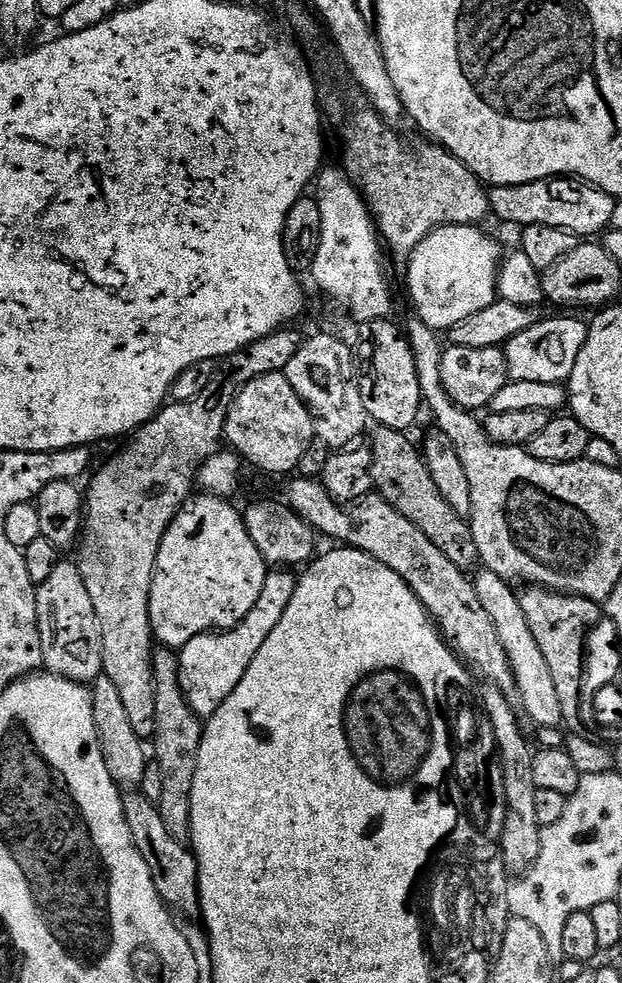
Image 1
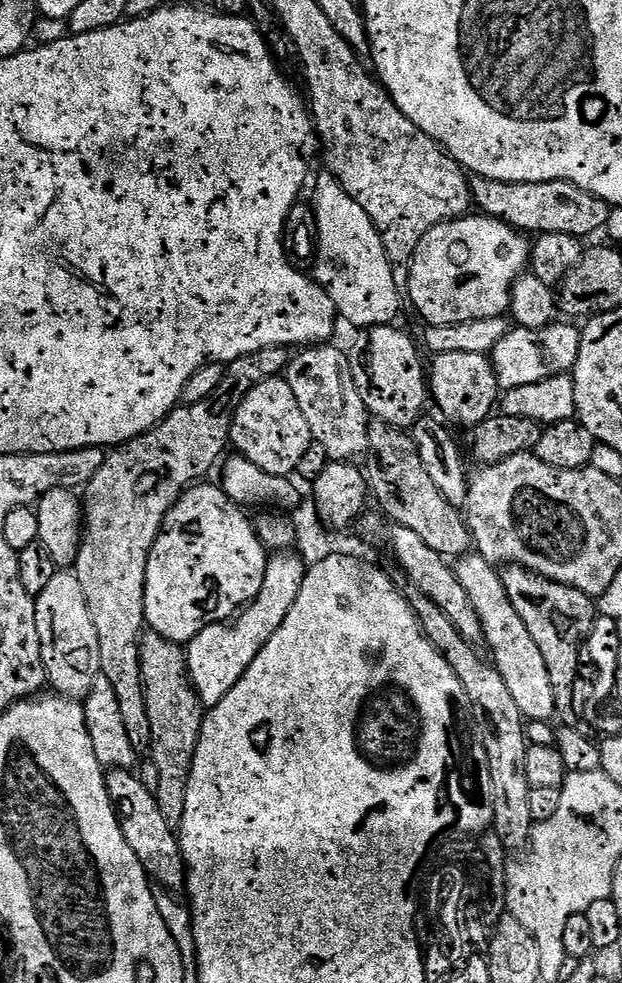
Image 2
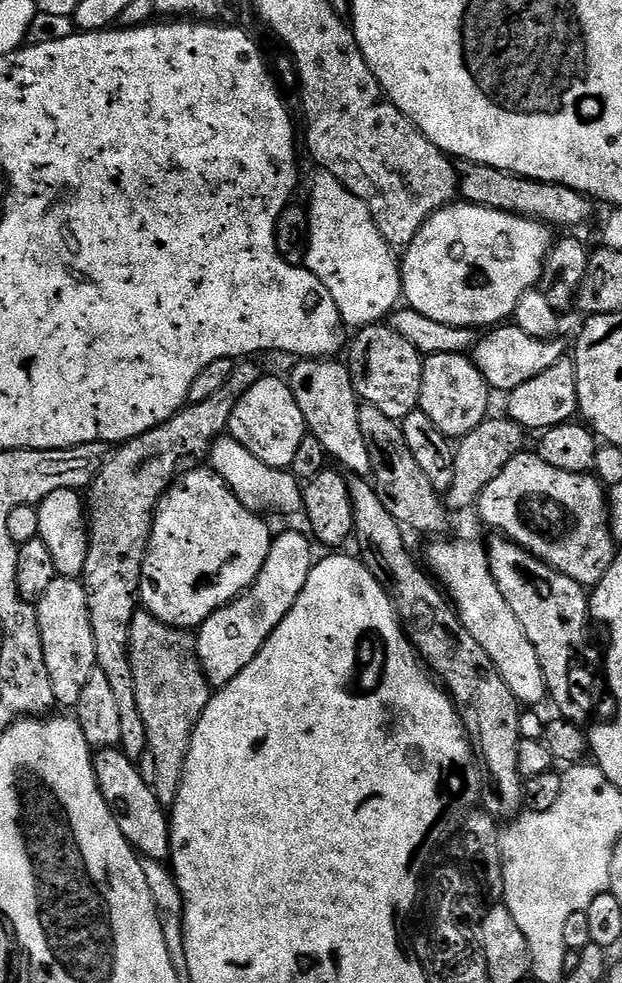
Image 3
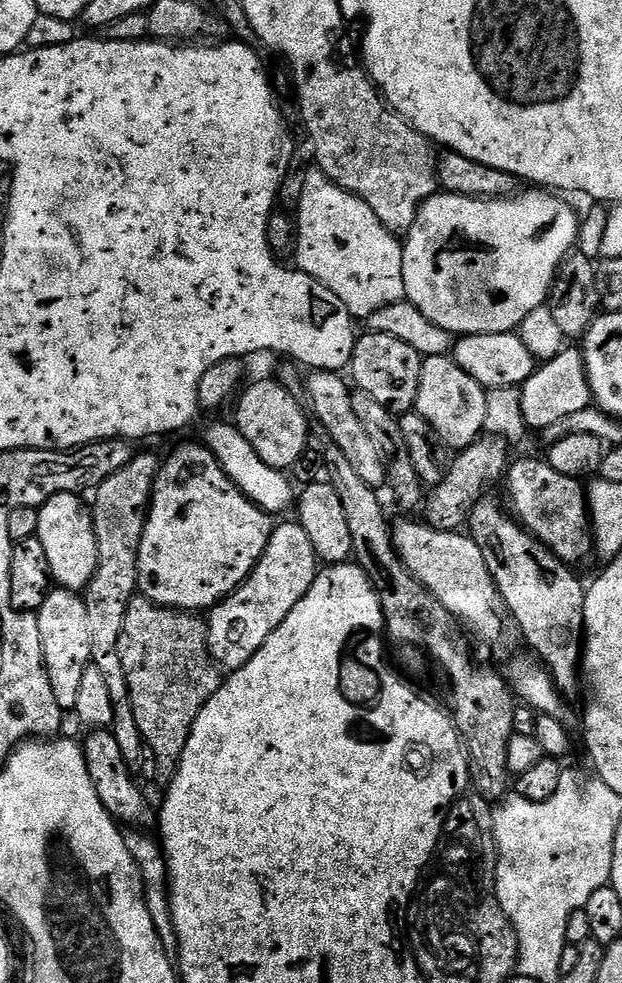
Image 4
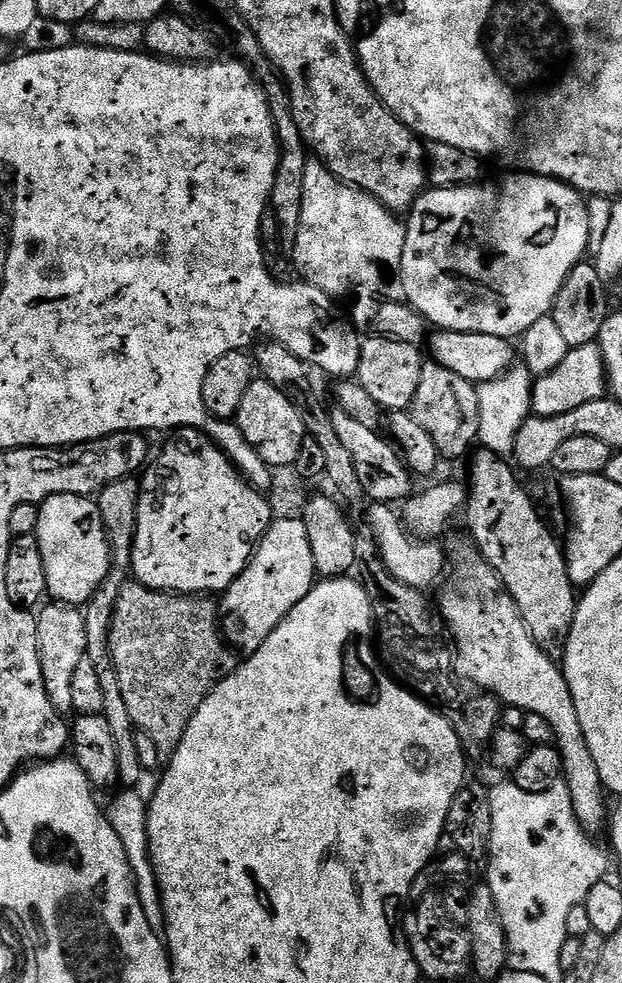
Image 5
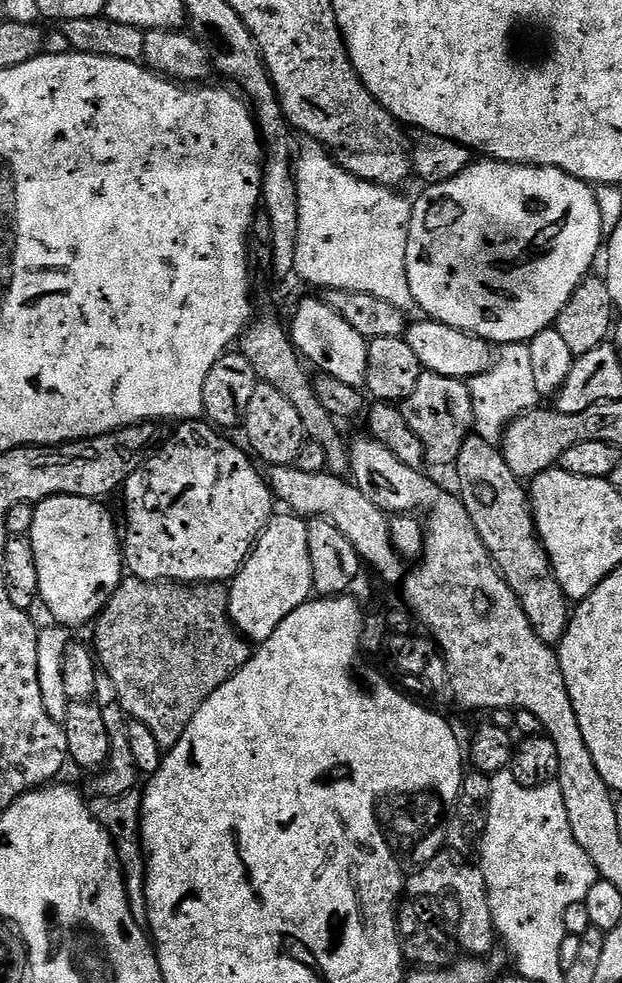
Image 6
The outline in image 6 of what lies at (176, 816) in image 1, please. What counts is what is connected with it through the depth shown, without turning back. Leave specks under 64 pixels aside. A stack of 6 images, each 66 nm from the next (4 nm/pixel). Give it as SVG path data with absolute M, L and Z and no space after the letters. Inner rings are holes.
M129 575L113 590L112 597L94 621L95 628L95 659L114 682L123 711L146 726L162 750L176 745L194 714L198 714L202 702L206 702L206 698L225 684L253 654L249 641L237 632L228 616L228 589L220 582L177 584L140 580Z

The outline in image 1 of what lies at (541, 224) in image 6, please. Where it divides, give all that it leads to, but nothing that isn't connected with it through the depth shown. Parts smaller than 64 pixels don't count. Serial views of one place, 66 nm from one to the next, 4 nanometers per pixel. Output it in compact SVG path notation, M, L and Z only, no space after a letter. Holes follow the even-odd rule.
M471 224L435 228L408 257L408 292L416 307L415 315L421 316L426 326L437 330L453 328L498 299L496 278L502 251L482 229Z

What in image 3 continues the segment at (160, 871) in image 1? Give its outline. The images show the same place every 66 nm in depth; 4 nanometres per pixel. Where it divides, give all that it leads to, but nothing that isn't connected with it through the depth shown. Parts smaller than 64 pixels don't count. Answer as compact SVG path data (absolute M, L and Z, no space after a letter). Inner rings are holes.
M119 747L102 748L93 755L95 778L102 790L102 798L118 822L118 830L135 848L144 860L167 861L172 854L170 846L170 816L166 808L159 804L149 781L142 778L139 767L127 753Z

